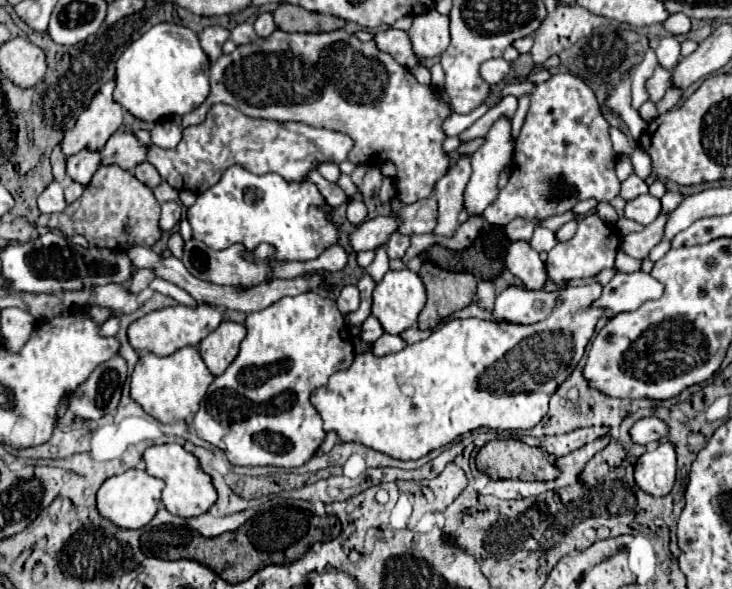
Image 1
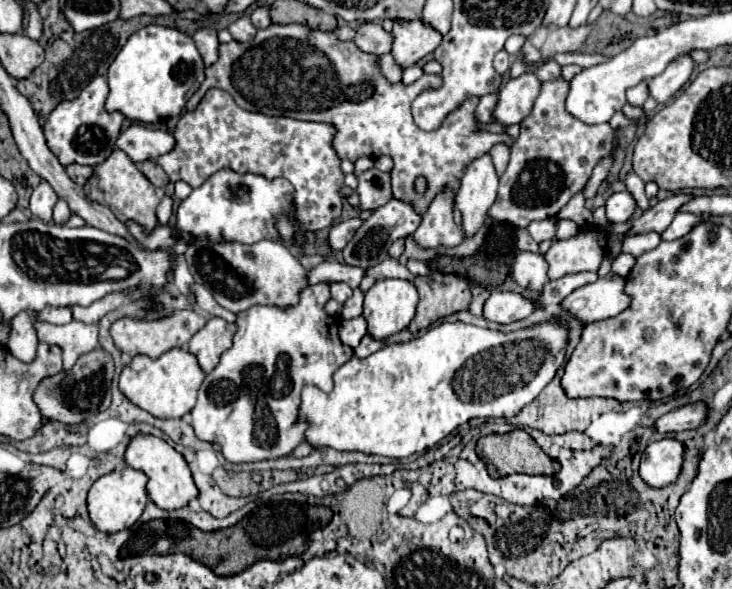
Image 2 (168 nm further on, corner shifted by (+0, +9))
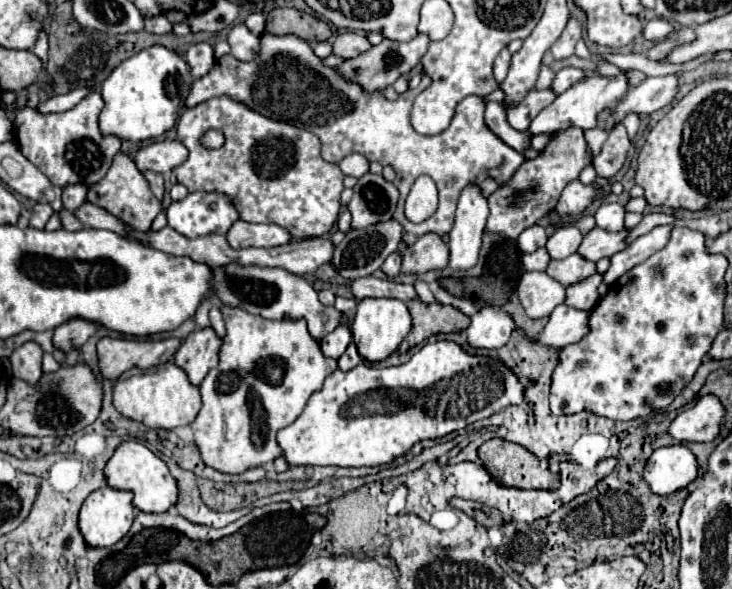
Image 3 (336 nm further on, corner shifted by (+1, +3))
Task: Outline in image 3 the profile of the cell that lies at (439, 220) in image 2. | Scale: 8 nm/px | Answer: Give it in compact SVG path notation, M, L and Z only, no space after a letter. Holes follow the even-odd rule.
M437 234L421 236L403 252L401 274L425 274L429 270L443 270L449 262L449 248Z

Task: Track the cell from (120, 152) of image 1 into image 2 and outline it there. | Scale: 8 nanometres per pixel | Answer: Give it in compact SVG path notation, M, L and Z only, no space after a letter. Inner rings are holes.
M132 124L128 130L120 132L116 148L124 150L128 158L138 164L170 152L174 148L174 136L170 132L148 128L144 124Z

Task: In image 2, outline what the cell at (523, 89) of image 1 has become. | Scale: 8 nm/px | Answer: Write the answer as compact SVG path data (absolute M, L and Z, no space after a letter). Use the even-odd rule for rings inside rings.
M546 62L542 68L536 70L536 76L540 82L546 82L546 80L552 80L552 78L558 78L560 76L560 66L556 62Z

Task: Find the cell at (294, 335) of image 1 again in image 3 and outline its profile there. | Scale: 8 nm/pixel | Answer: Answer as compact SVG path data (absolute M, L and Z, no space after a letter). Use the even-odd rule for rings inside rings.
M221 306L227 336L219 348L219 364L211 368L201 382L203 406L191 424L195 432L195 444L203 456L203 462L219 472L241 474L249 468L265 466L281 456L275 434L289 426L305 408L309 396L323 386L323 380L337 370L337 360L325 358L319 344L309 336L305 320L265 320L261 316L243 312L243 308Z

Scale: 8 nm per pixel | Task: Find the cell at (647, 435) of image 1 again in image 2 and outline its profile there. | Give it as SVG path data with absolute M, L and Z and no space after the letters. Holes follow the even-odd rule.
M694 402L686 404L678 410L672 410L664 416L660 416L654 424L658 432L682 432L682 430L692 430L698 428L706 418L706 404L704 402Z

